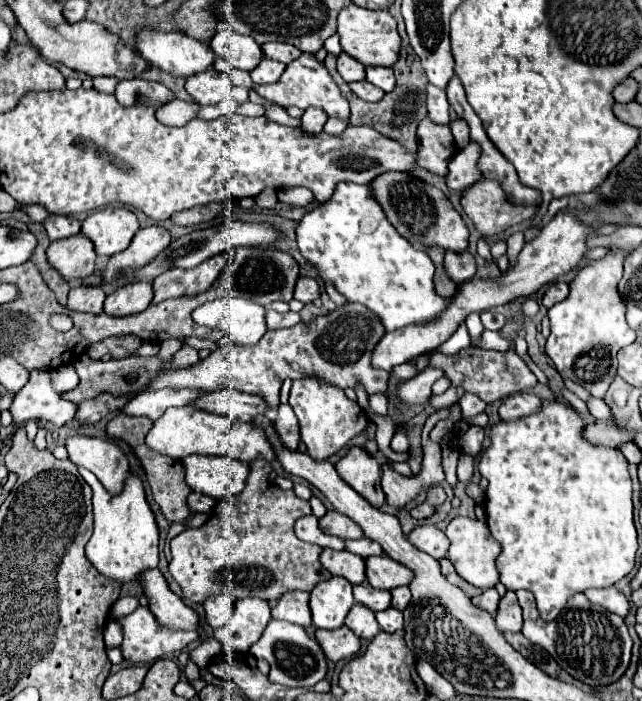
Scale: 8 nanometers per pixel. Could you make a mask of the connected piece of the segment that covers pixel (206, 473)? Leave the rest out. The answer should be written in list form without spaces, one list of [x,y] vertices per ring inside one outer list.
[[[188,455],[182,459],[186,469],[186,483],[192,491],[222,500],[238,495],[248,477],[248,463],[230,457]]]

